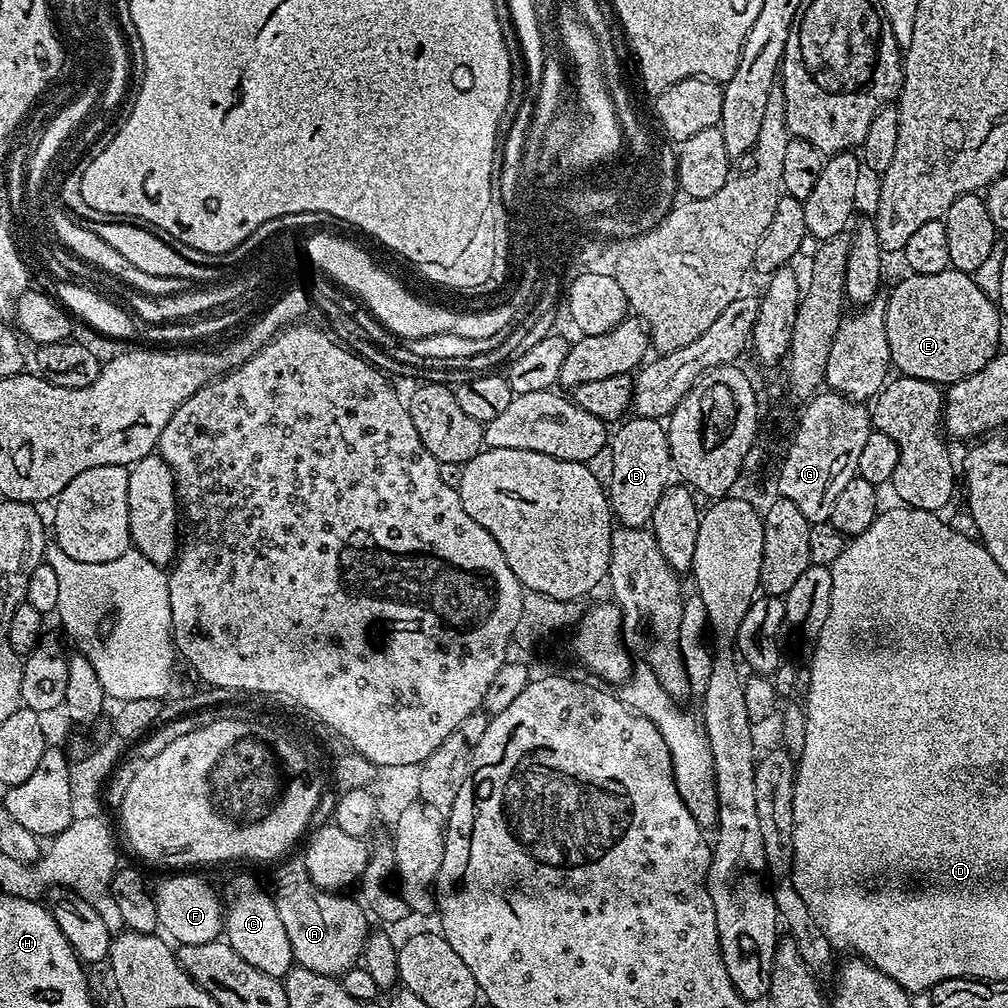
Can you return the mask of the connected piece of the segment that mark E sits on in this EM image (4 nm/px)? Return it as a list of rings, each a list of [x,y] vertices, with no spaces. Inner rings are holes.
[[[949,270],[947,272],[939,272],[938,274],[922,274],[921,276],[908,274],[905,277],[905,280],[897,282],[896,289],[890,294],[887,293],[886,296],[888,301],[888,305],[886,306],[886,342],[890,342],[890,354],[892,355],[895,371],[905,376],[913,376],[916,379],[929,380],[930,383],[939,386],[957,384],[962,378],[966,378],[970,374],[978,374],[978,370],[982,370],[982,366],[986,366],[986,362],[994,359],[998,349],[1001,347],[1000,319],[1002,319],[1002,316],[998,311],[997,305],[994,303],[993,297],[985,294],[976,285],[975,279],[966,272]]]

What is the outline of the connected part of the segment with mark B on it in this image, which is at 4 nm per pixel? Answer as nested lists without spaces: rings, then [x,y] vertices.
[[[645,416],[625,419],[617,428],[620,429],[613,431],[610,436],[612,477],[606,480],[608,505],[612,507],[613,517],[623,527],[642,528],[651,525],[658,498],[662,498],[674,480],[668,433],[661,421]]]

